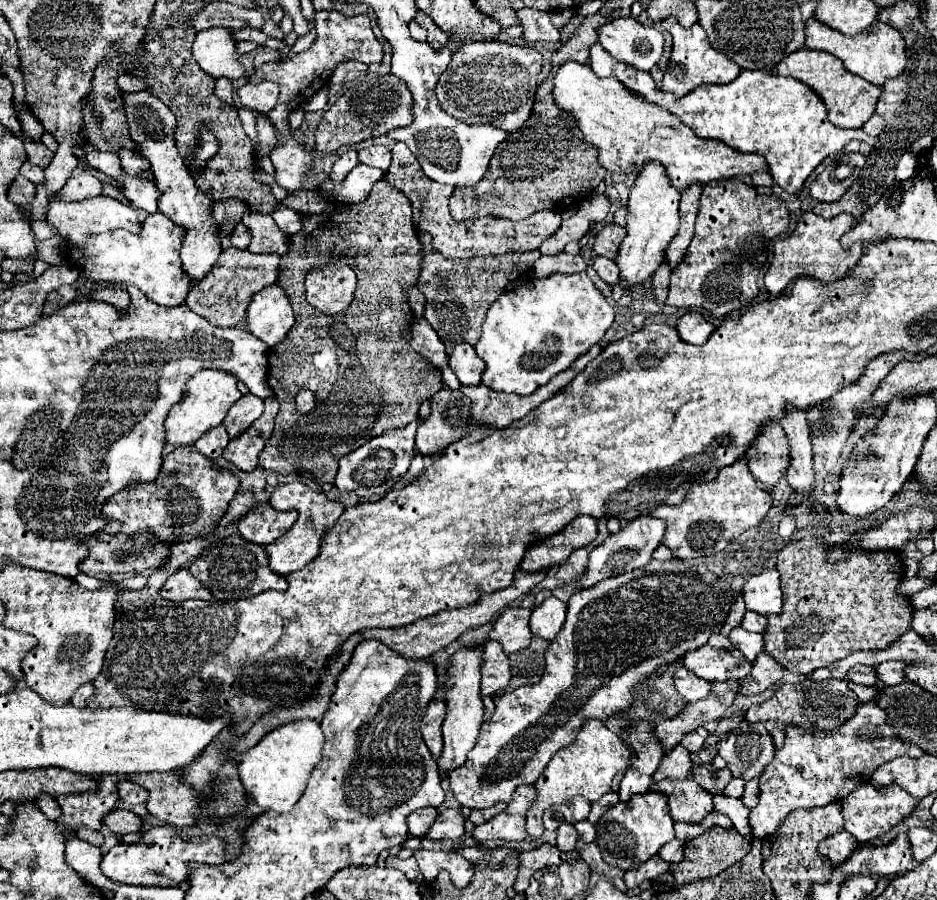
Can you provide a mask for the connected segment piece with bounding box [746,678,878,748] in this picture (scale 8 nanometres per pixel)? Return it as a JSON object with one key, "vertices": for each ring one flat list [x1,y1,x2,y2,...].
{"vertices":[[804,680,798,684,782,684,766,702,750,706,746,712,746,720,750,722,762,722,766,730,772,734,776,748,784,742,784,726,796,724,806,730,834,730,840,724,844,724,856,710,858,704,872,702,876,698,878,690,872,686,858,686,850,680]]}

